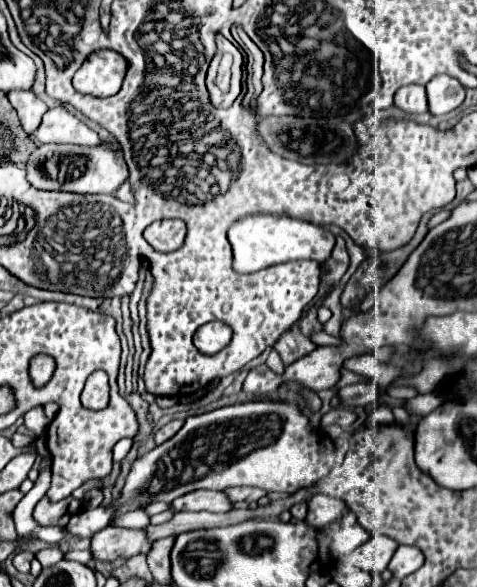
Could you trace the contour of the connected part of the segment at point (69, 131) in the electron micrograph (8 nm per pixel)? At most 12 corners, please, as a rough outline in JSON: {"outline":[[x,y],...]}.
{"outline":[[64,107],[48,109],[32,137],[40,143],[102,145]]}

